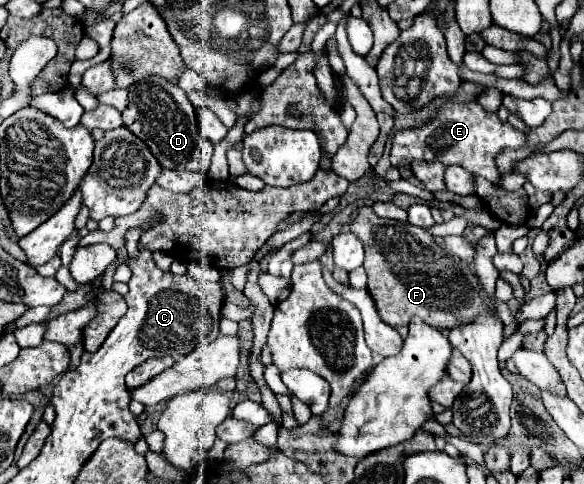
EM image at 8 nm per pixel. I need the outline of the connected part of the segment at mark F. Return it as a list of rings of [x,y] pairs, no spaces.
[[[366,210],[364,216],[360,212],[360,216],[352,220],[350,232],[364,244],[368,292],[376,302],[378,314],[386,324],[396,328],[402,338],[406,338],[408,324],[414,316],[434,328],[448,330],[456,328],[456,324],[466,324],[484,312],[478,276],[464,260],[436,244],[428,230],[408,222],[384,220],[376,216],[374,210]]]

